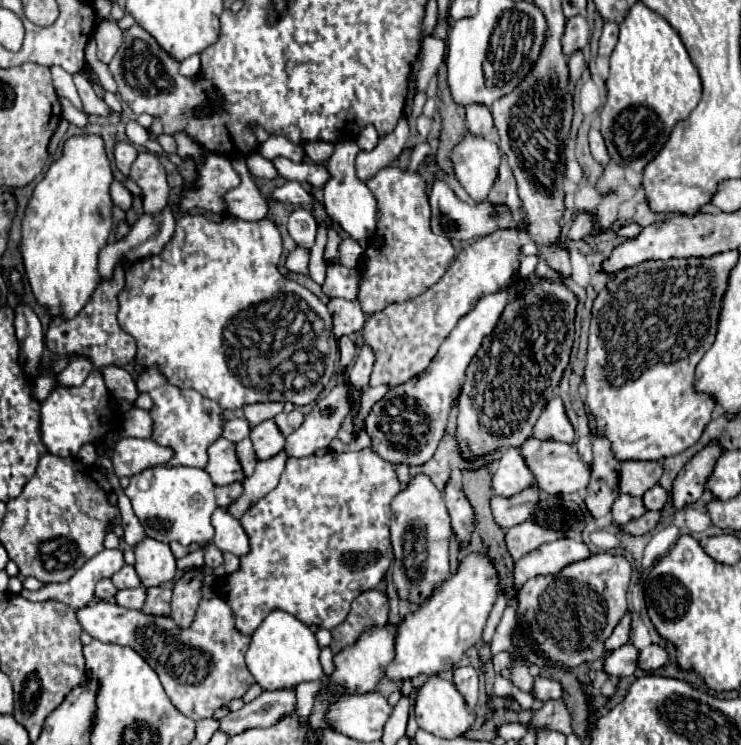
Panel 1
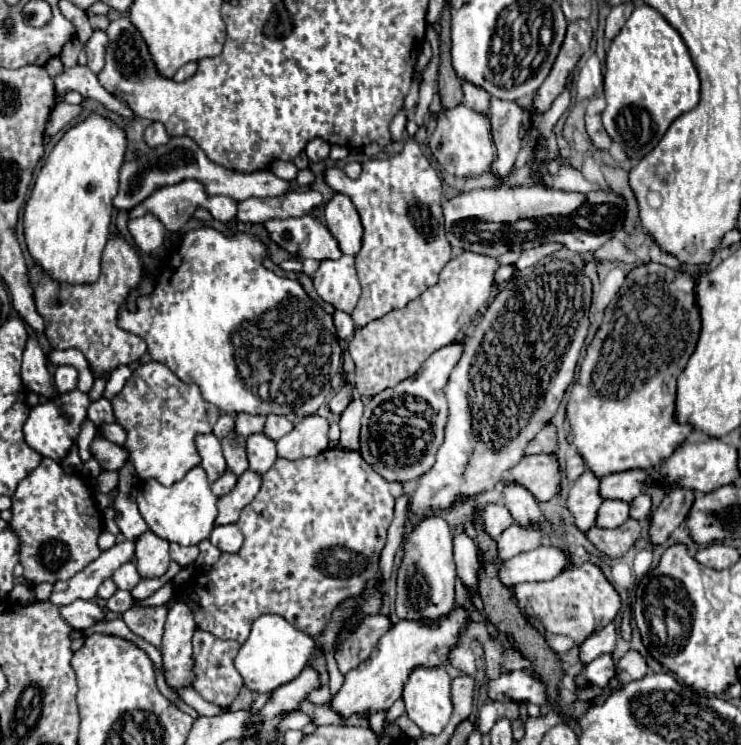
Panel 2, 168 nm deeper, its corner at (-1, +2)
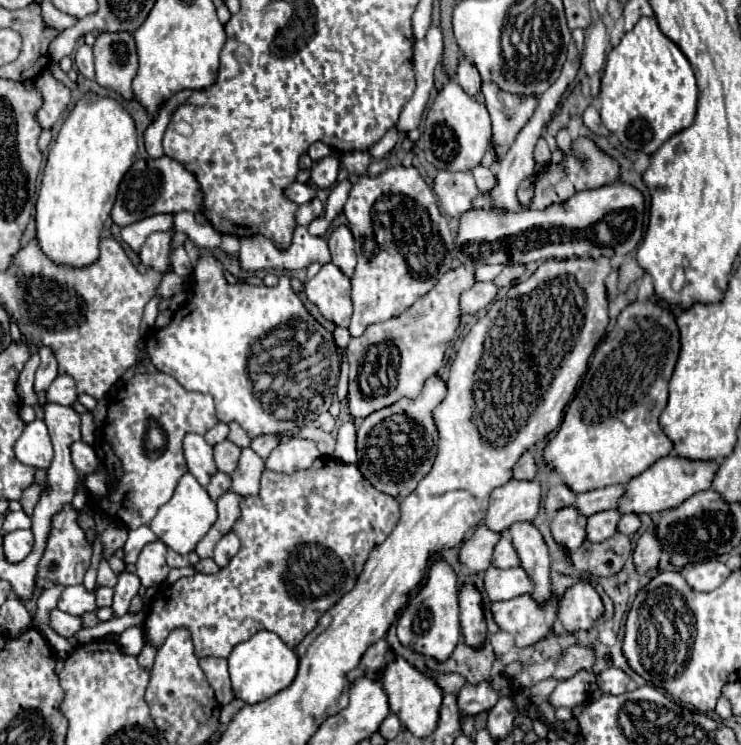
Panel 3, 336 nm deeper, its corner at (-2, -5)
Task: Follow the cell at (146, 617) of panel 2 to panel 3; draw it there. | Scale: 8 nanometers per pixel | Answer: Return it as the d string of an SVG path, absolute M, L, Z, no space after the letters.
M146 643L144 645L144 649L142 649L142 653L136 657L138 659L138 663L142 665L142 669L150 669L152 667L152 663L154 663L154 655L156 655L156 649L150 645L150 643Z

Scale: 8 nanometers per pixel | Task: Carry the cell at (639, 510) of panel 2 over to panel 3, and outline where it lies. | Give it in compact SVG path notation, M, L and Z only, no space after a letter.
M632 513L630 515L622 515L620 521L618 521L618 531L620 533L626 533L628 537L632 533L636 533L638 527L640 527L640 519L638 519L638 515L632 515Z

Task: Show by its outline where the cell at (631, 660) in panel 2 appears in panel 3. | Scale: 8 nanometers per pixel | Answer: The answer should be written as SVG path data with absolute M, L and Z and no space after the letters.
M608 667L596 675L596 685L606 695L622 695L628 687L628 681L628 675L614 667Z

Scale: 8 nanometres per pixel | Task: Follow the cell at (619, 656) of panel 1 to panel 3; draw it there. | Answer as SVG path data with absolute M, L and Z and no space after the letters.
M578 671L574 677L564 679L556 685L552 695L548 697L548 703L552 707L570 707L574 709L576 705L582 705L588 699L588 693L596 689L596 677L594 673Z

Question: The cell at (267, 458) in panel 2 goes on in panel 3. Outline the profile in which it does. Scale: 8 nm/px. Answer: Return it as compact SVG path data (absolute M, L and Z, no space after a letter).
M242 449L242 457L238 467L234 469L234 473L230 475L232 485L230 491L242 497L250 497L256 495L260 491L260 475L264 471L264 461L250 449Z

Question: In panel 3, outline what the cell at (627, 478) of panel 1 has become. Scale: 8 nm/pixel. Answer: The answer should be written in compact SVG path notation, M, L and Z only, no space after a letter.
M610 485L610 487L604 487L604 489L580 493L580 495L576 495L574 507L584 517L590 517L590 515L600 513L600 511L616 509L618 507L618 499L622 497L622 493L624 493L622 485Z

